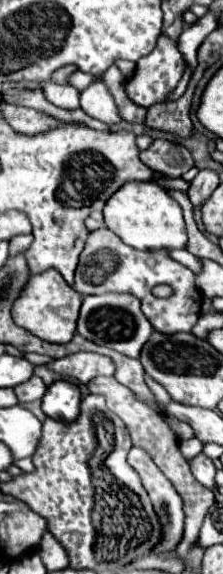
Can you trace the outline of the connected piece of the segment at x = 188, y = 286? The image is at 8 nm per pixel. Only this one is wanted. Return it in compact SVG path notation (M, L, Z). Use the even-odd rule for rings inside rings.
M106 227L92 231L88 235L86 247L80 255L80 263L76 269L74 289L84 295L96 295L106 291L122 291L136 295L142 301L142 311L152 323L152 327L164 335L190 331L200 317L202 295L198 295L198 289L194 287L194 275L190 269L172 261L168 257L168 251L150 253L150 251L138 251L134 247L128 247L126 243L122 243L118 235L114 235ZM160 283L170 285L174 289L174 295L168 299L158 299L150 295L150 289Z

